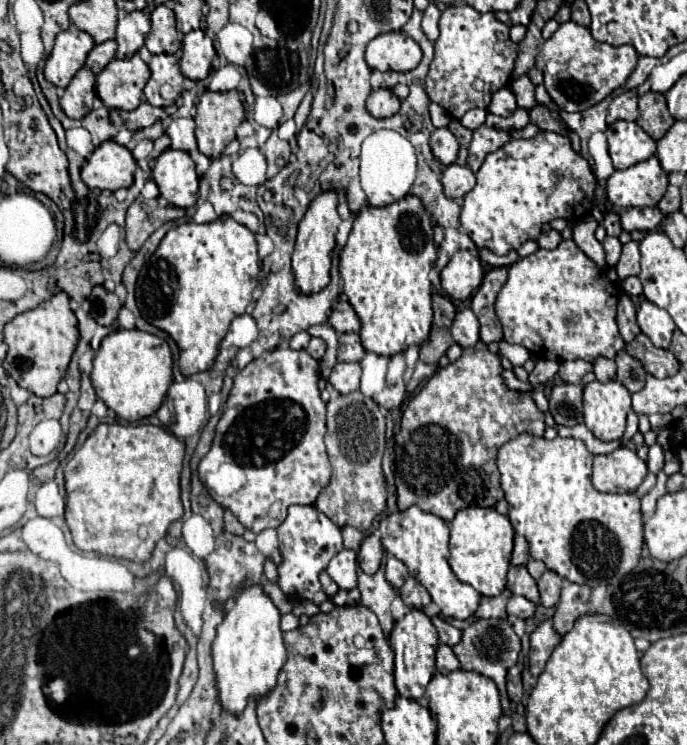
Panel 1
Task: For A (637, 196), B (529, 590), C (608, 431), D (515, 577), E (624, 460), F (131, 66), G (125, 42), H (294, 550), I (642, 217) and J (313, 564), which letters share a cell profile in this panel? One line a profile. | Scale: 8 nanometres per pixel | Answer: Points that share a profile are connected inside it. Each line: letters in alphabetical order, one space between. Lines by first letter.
A
B D
C
E
F
G
H J
I

